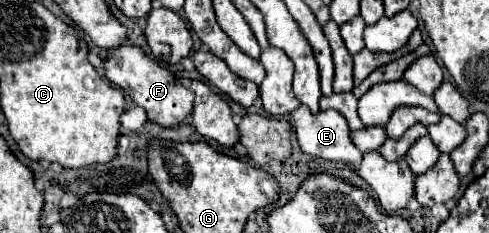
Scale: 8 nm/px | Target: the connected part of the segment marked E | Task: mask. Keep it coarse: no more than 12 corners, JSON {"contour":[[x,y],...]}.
{"contour":[[292,111],[298,145],[312,157],[358,167],[362,153],[338,111]]}

